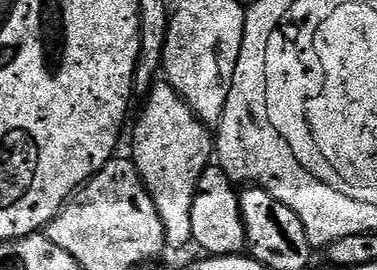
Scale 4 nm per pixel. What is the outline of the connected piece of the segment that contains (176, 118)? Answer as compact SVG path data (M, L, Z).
M166 79L156 80L144 101L147 102L143 105L143 114L135 129L135 146L130 156L161 216L167 249L173 251L187 245L189 247L192 242L190 216L193 195L201 175L213 161L213 133L191 110L183 94L178 93Z

